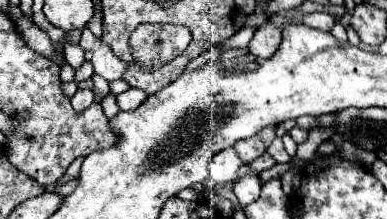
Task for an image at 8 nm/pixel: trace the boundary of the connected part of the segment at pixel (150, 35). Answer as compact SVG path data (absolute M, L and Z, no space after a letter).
M149 24L133 30L129 46L133 50L133 60L143 70L157 70L165 62L171 62L181 54L191 42L191 32L185 26L169 24Z

